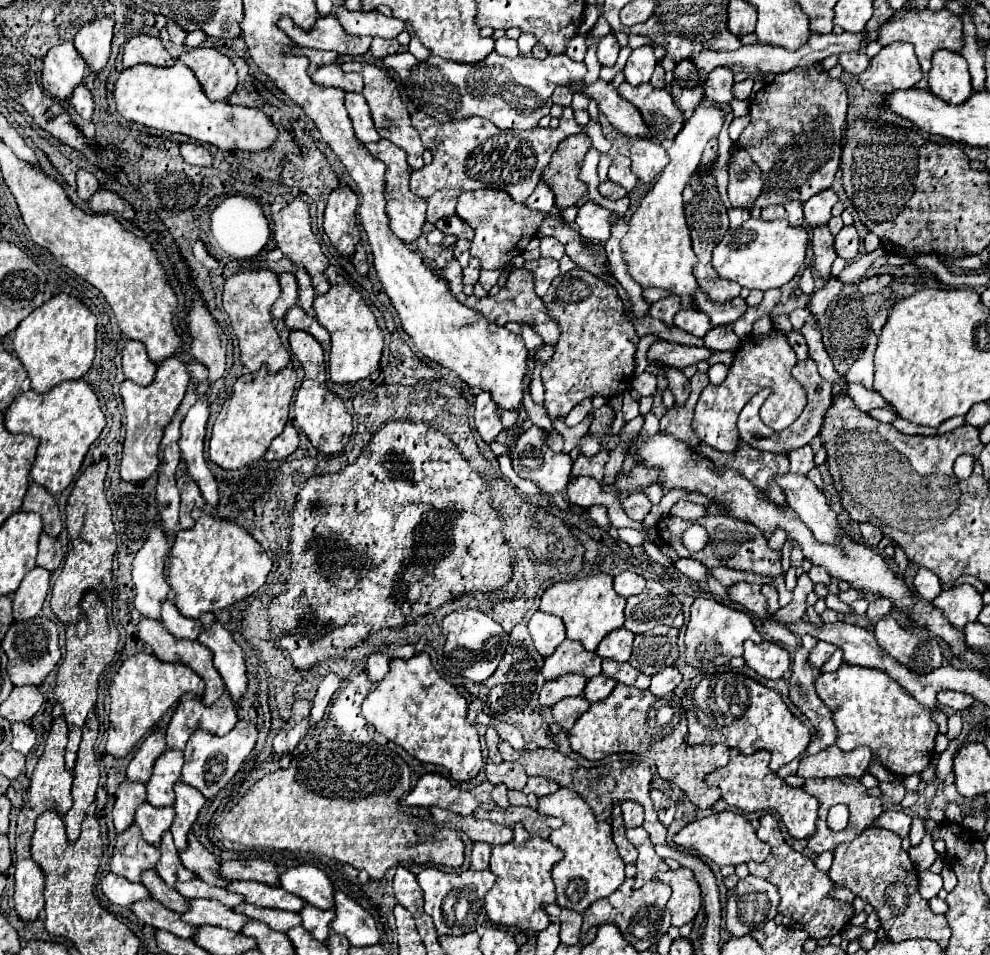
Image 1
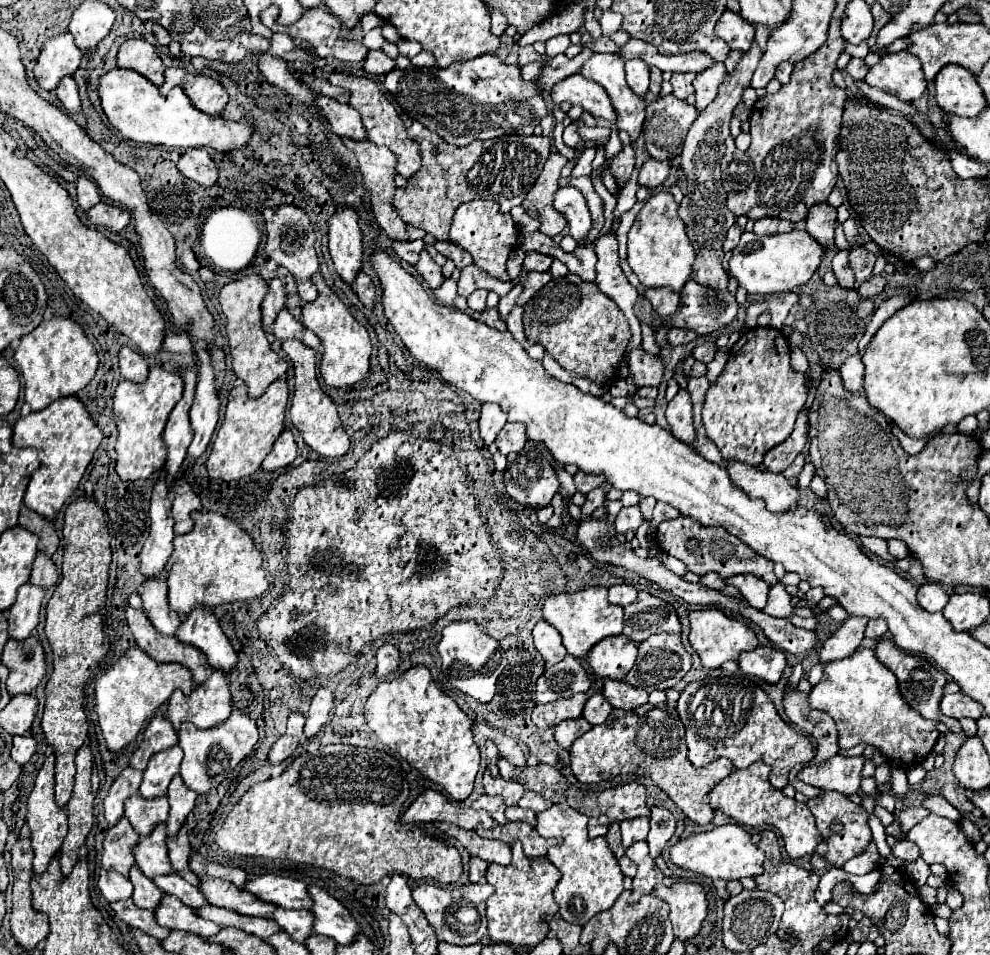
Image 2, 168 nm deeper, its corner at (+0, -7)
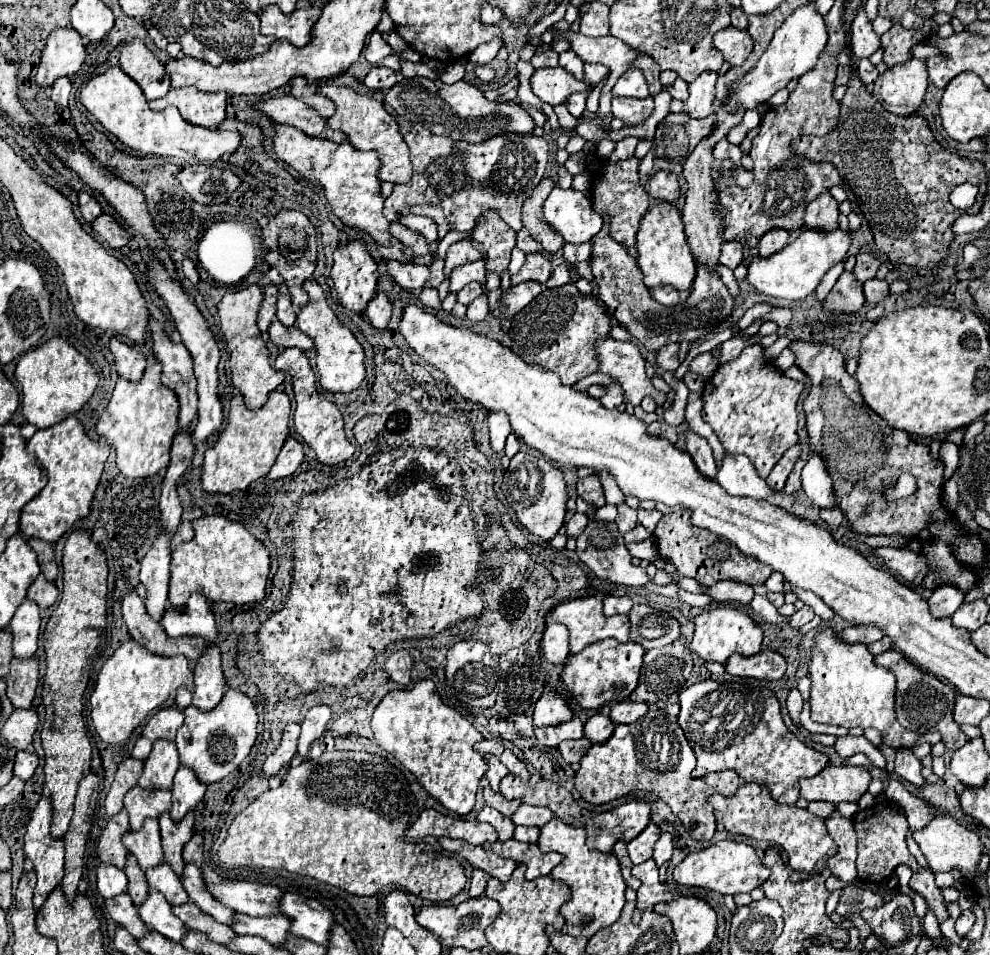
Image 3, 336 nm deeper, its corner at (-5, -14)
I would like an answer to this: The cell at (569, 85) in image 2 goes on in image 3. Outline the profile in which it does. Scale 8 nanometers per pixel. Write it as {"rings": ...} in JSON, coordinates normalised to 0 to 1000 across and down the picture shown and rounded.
{"rings":[[[567,69],[540,73],[540,77],[536,80],[536,92],[548,107],[553,107],[557,111],[571,107],[581,96],[595,96],[597,94],[597,90],[583,84],[579,77],[575,77]]]}

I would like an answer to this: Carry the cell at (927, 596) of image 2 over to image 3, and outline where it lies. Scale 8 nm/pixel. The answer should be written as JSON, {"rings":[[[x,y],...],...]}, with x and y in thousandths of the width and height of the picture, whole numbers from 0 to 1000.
{"rings":[[[951,614],[946,616],[940,626],[936,628],[938,630],[938,639],[944,647],[957,647],[957,645],[963,645],[963,641],[973,632],[973,620],[963,616],[963,614]]]}

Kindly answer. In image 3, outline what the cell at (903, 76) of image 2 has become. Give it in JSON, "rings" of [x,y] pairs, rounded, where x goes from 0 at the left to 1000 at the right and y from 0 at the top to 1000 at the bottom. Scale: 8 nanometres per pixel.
{"rings":[[[920,61],[914,67],[896,71],[882,86],[882,101],[894,115],[906,121],[918,121],[930,111],[936,88],[936,67],[932,63]]]}

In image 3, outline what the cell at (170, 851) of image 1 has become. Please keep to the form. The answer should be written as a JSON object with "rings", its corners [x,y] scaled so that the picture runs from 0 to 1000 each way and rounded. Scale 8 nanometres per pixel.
{"rings":[[[148,859],[144,863],[144,869],[140,871],[128,871],[128,875],[124,875],[124,884],[138,898],[142,911],[165,905],[163,875],[161,875],[159,859]]]}

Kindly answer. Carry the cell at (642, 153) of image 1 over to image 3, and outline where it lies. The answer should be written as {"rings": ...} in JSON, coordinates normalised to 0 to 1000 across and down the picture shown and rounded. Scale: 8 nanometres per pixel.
{"rings":[[[666,178],[656,186],[656,203],[664,209],[682,212],[686,207],[684,184],[676,178]]]}

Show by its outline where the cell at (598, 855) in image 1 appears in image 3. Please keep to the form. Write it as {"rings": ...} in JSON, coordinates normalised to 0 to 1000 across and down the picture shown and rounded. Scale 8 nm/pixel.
{"rings":[[[559,857],[546,867],[544,875],[544,888],[548,892],[567,892],[571,898],[567,905],[563,905],[557,913],[561,921],[569,921],[575,932],[577,940],[567,949],[567,957],[571,961],[571,976],[577,980],[591,980],[597,982],[603,974],[617,970],[629,949],[631,949],[631,921],[625,911],[623,896],[619,892],[603,892],[595,890],[591,884],[593,880],[593,869],[587,865],[575,865],[565,857]]]}

